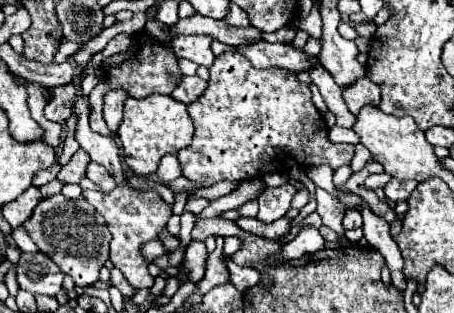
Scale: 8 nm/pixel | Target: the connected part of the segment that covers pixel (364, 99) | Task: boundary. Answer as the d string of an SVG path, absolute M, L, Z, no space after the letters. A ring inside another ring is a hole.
M362 77L360 81L356 81L356 85L346 87L342 91L342 95L344 95L344 101L346 101L348 109L354 115L360 113L360 109L364 105L372 105L372 107L378 107L380 105L380 89L368 77Z

